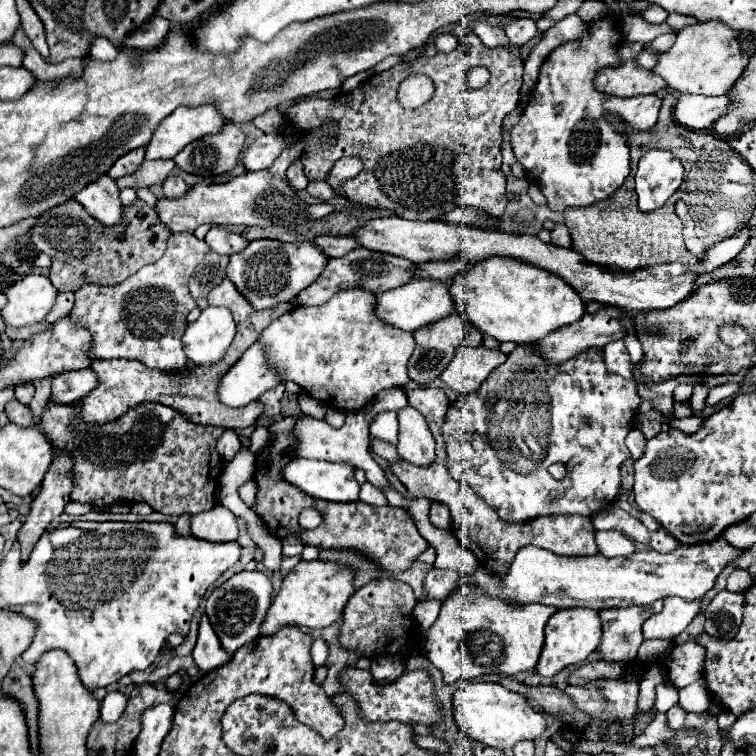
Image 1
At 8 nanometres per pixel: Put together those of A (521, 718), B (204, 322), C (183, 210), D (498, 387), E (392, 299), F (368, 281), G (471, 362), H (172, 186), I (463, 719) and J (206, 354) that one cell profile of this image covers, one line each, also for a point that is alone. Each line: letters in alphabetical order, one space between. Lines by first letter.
A I
B J
C
D
E
F
G
H

